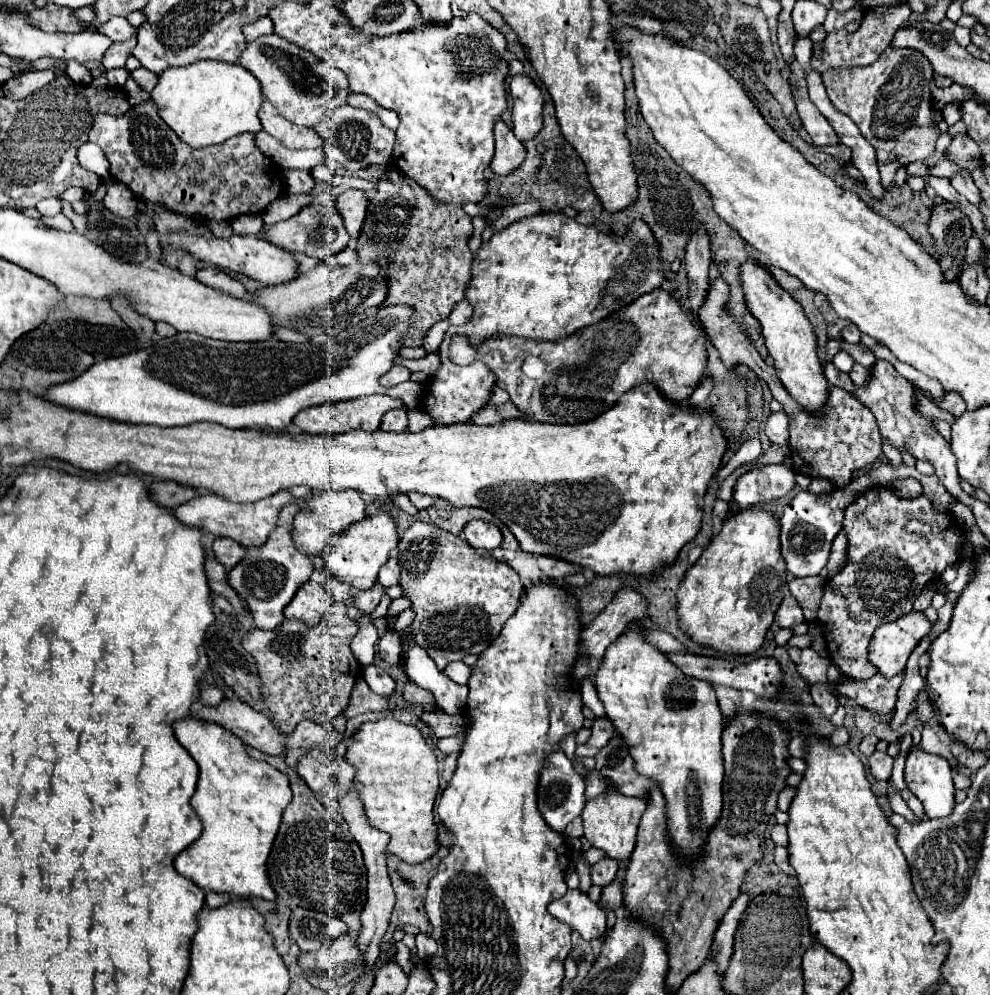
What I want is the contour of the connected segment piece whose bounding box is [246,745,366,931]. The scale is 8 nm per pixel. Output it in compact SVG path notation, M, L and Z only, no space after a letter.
M246 745L246 753L252 759L264 761L286 773L294 791L294 799L282 815L278 835L268 855L268 879L276 897L290 907L304 907L334 915L342 919L350 931L358 931L358 915L366 903L366 867L358 843L344 839L344 819L340 813L318 803L312 789L302 781L296 769L286 765L284 755L266 755L250 745Z

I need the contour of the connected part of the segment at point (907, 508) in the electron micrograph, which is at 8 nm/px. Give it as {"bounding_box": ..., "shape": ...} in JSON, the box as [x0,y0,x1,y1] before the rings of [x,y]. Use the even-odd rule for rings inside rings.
{"bounding_box":[818,487,964,679],"shape":[[[872,487],[858,495],[844,511],[844,533],[848,539],[848,563],[834,579],[826,581],[824,597],[818,609],[818,623],[824,631],[830,661],[838,665],[846,677],[868,679],[876,675],[874,667],[870,667],[866,659],[872,633],[880,625],[896,621],[898,617],[912,611],[912,603],[922,593],[922,589],[932,579],[938,579],[946,567],[958,561],[958,549],[964,537],[954,517],[936,511],[926,495],[916,499],[902,499],[890,487]]]}

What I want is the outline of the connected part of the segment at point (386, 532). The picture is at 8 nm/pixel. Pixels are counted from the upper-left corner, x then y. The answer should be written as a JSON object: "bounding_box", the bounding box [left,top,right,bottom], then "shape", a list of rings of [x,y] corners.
{"bounding_box":[322,513,398,591],"shape":[[[380,513],[376,517],[366,517],[362,523],[356,523],[344,533],[338,533],[330,539],[326,549],[322,551],[324,559],[324,569],[330,579],[348,583],[354,589],[366,591],[372,589],[378,577],[380,567],[388,561],[388,555],[396,549],[398,545],[398,531],[394,525],[394,519],[388,513]]]}

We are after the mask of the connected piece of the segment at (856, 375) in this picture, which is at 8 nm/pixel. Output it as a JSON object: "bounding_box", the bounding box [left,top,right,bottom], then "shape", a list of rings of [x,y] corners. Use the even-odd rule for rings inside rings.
{"bounding_box":[849,363,870,387],"shape":[[[859,363],[854,364],[852,370],[849,372],[849,376],[856,386],[862,387],[869,383],[867,381],[870,379],[869,374],[865,372],[869,372],[869,370]]]}

